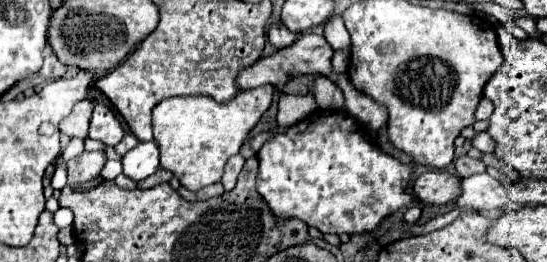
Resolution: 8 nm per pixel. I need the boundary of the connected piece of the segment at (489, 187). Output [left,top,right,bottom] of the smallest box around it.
[456,174,510,212]

